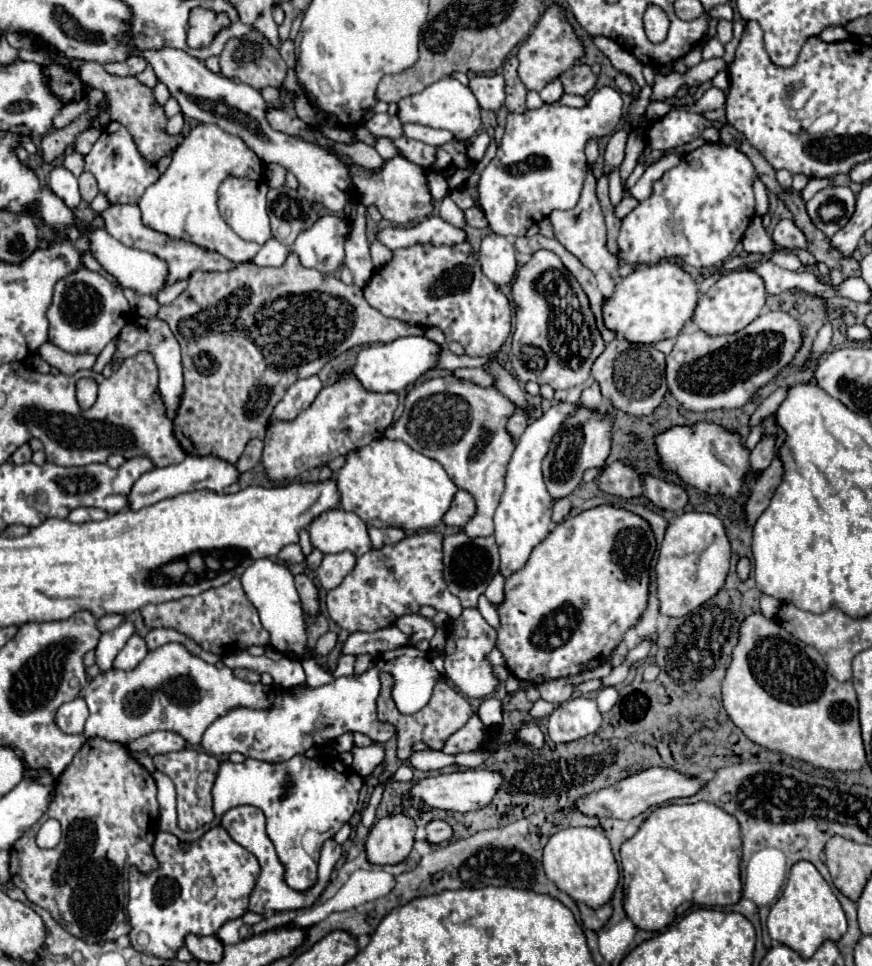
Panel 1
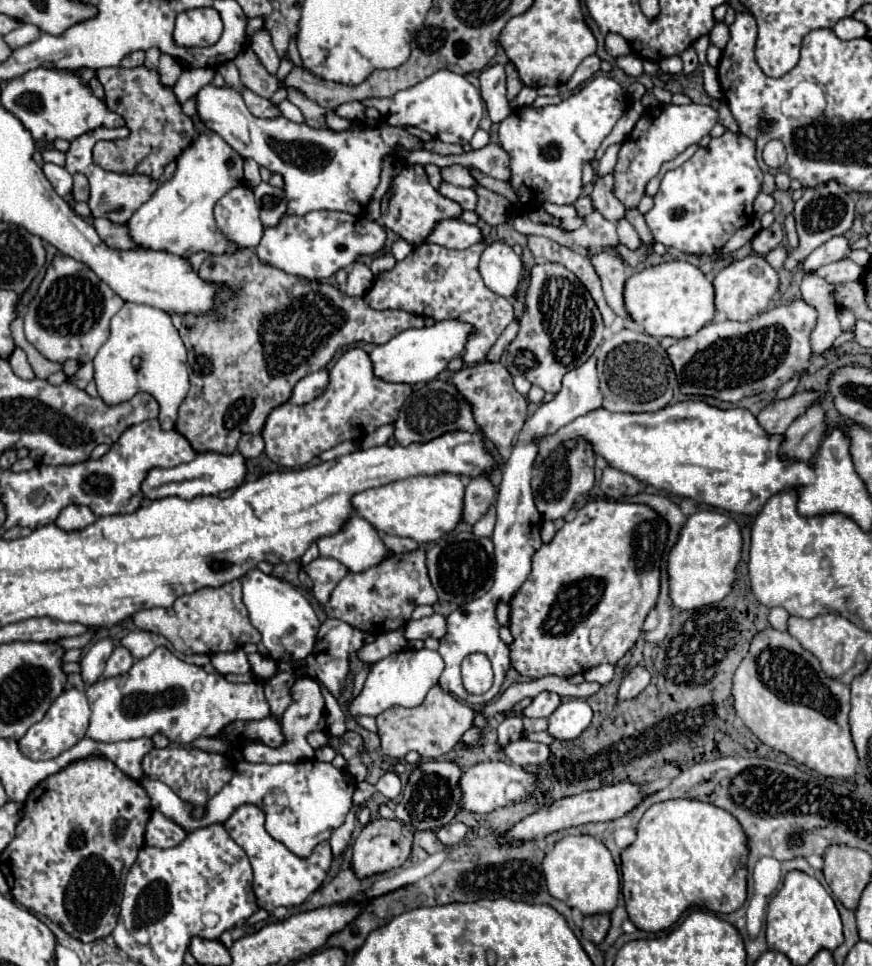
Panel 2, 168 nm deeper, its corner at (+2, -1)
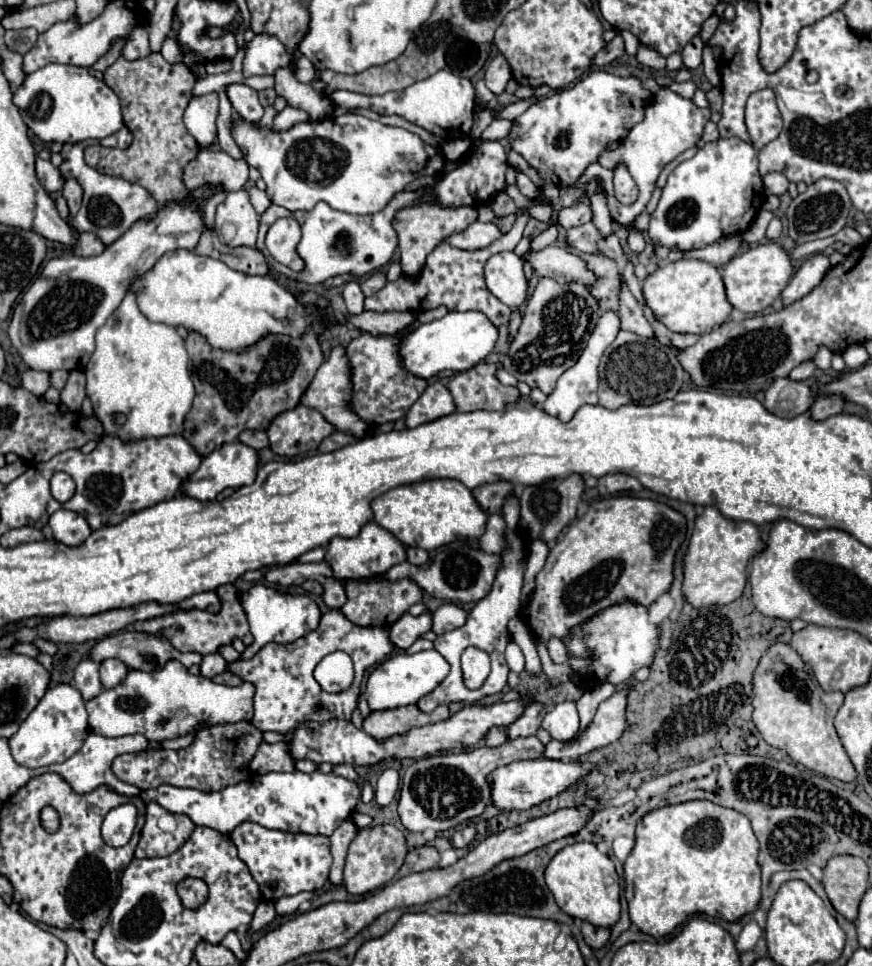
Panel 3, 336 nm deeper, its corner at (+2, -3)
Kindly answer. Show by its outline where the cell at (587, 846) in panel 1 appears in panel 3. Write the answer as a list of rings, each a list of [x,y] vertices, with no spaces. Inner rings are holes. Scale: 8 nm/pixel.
[[[572,843],[554,855],[546,867],[546,885],[558,907],[570,917],[588,921],[594,927],[612,927],[620,919],[620,883],[614,863],[594,843]]]

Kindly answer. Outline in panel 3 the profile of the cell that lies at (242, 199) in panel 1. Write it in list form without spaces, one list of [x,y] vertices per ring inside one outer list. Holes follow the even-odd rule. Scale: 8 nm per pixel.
[[[244,189],[228,193],[226,201],[218,205],[216,209],[216,231],[222,243],[228,247],[254,247],[256,245],[256,235],[258,235],[258,213],[254,211],[248,193]]]

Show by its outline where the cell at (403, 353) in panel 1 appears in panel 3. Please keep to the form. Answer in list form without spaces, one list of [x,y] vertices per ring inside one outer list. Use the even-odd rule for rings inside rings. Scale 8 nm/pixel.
[[[450,311],[446,317],[436,319],[432,323],[420,323],[414,327],[414,331],[406,333],[402,337],[400,355],[404,359],[406,369],[412,375],[430,379],[438,371],[450,369],[450,371],[468,371],[470,367],[478,365],[488,357],[488,353],[494,349],[498,339],[498,329],[492,325],[492,321],[480,313],[480,311]]]

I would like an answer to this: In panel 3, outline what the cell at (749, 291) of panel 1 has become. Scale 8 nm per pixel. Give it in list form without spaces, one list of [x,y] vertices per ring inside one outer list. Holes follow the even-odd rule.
[[[774,241],[756,245],[748,249],[746,253],[736,255],[722,269],[728,301],[732,303],[734,309],[740,309],[744,313],[760,313],[766,307],[770,307],[774,299],[780,297],[782,289],[788,285],[792,273],[794,269],[792,269],[792,259],[790,259],[788,249],[784,249],[780,243],[774,243]]]

